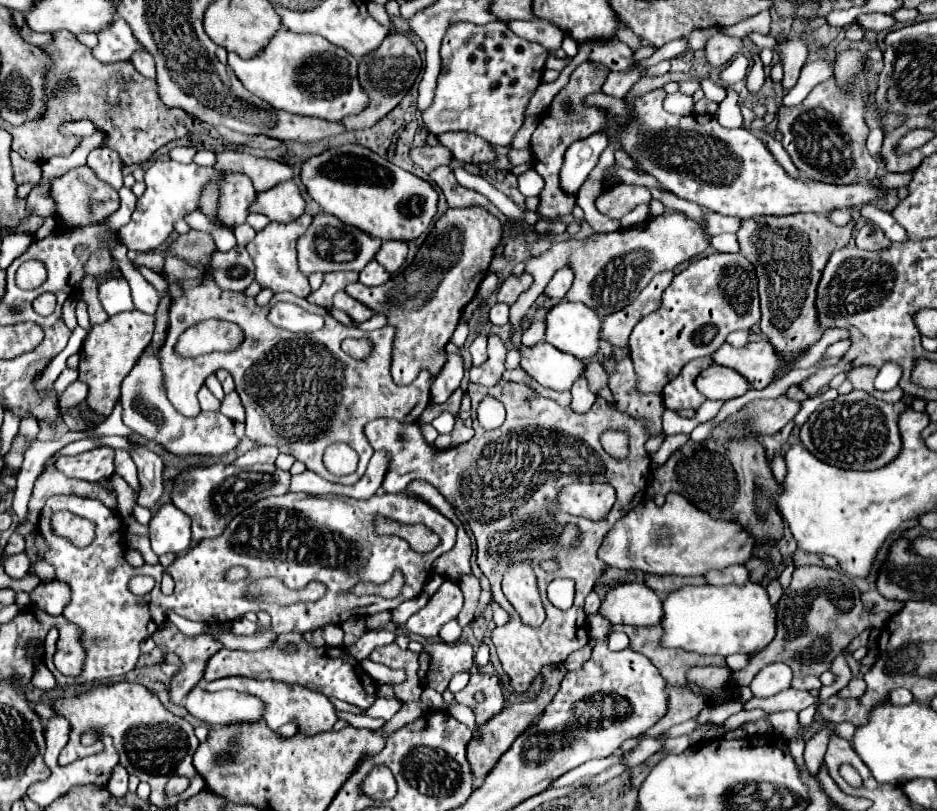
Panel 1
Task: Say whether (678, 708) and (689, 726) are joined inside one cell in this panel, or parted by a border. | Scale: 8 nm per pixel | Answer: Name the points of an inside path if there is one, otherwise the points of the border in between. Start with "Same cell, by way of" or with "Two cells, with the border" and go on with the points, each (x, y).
Two cells, with the border (661, 735), (664, 732), (668, 731), (671, 727), (697, 717)

